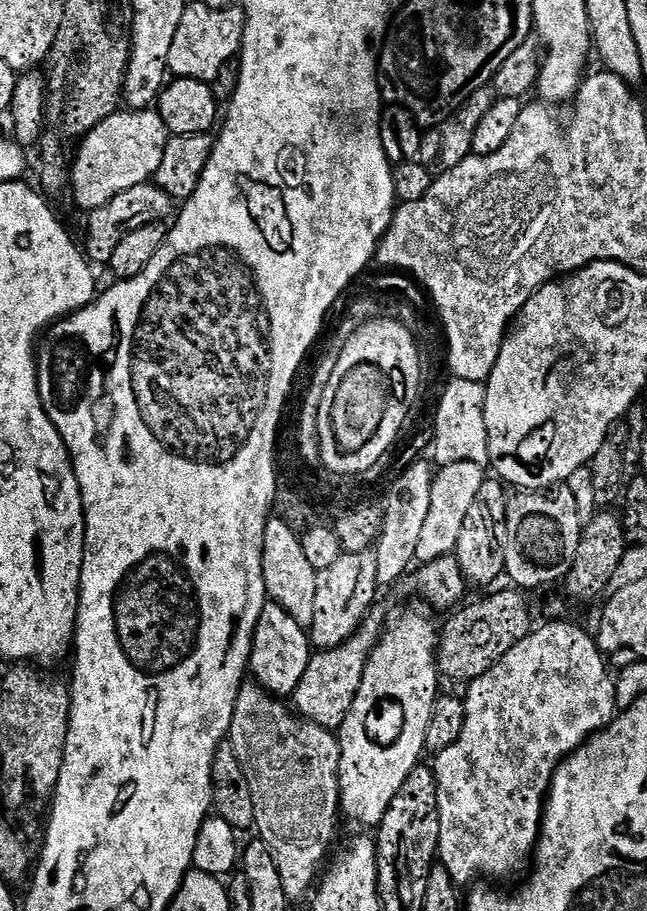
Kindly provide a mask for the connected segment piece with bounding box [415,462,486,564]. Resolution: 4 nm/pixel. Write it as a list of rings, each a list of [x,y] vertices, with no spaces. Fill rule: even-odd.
[[[454,462],[453,465],[441,467],[435,473],[430,498],[430,515],[423,524],[415,557],[420,564],[429,564],[438,558],[455,553],[458,534],[462,534],[462,522],[465,521],[468,509],[474,503],[474,499],[486,479],[484,471],[481,464]]]

